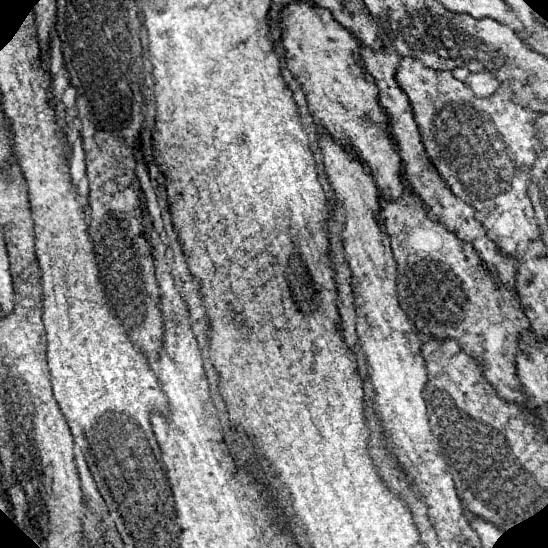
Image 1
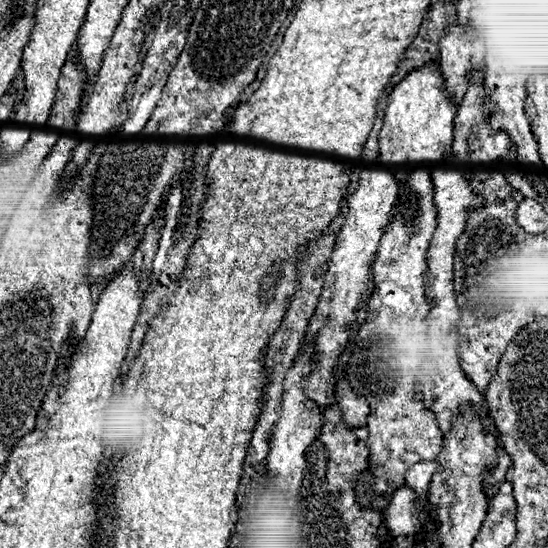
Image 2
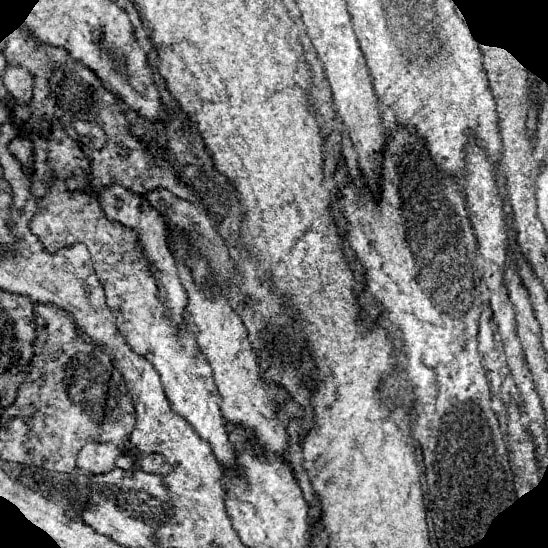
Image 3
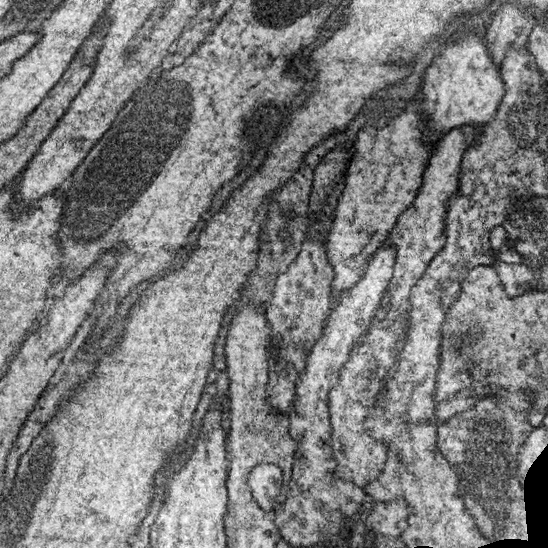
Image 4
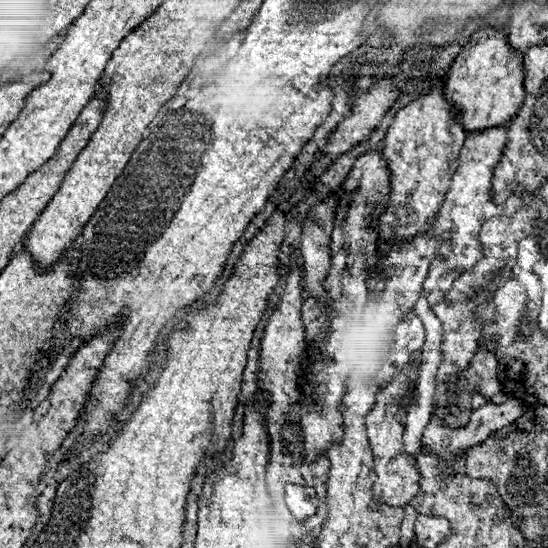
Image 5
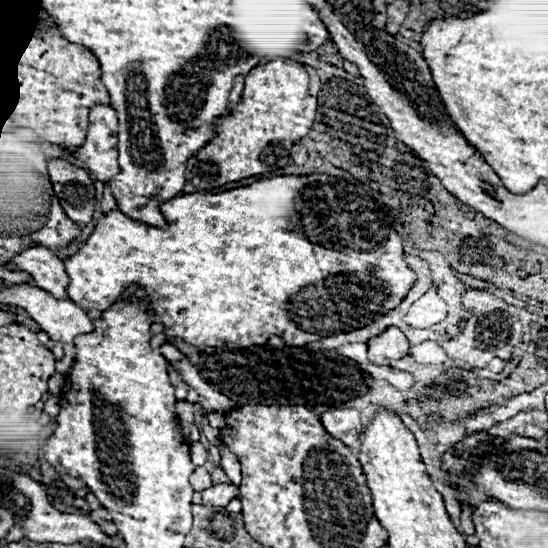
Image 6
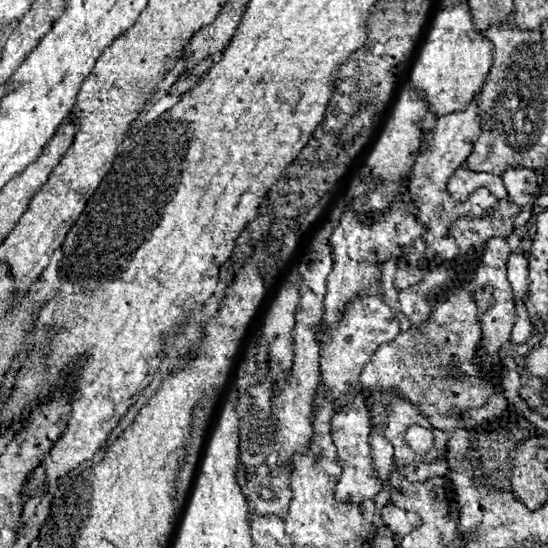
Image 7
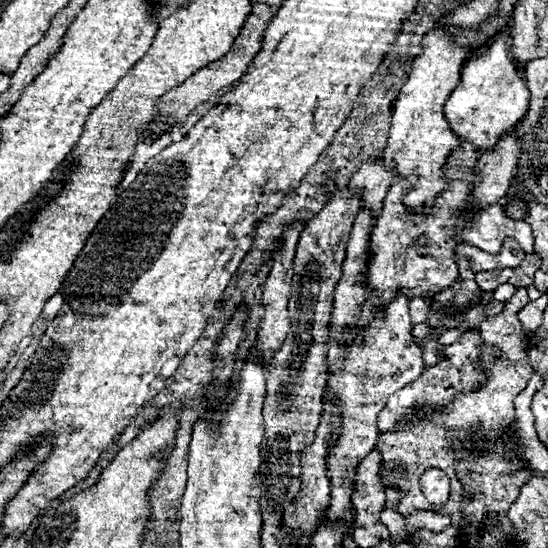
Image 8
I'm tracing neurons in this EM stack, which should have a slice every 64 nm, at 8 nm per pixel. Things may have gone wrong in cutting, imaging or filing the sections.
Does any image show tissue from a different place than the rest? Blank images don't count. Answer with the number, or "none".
6

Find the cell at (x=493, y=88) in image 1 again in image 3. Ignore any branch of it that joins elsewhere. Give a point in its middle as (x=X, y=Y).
(x=97, y=458)

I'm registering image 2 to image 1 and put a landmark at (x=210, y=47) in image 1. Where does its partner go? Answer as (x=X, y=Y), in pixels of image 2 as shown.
(x=331, y=71)

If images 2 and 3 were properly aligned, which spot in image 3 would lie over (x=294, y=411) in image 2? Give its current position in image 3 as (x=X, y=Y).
(x=169, y=170)

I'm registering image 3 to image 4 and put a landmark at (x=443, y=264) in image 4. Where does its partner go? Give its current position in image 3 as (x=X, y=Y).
(x=157, y=405)

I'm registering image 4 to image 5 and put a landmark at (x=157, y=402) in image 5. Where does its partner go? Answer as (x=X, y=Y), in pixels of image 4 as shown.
(x=122, y=374)

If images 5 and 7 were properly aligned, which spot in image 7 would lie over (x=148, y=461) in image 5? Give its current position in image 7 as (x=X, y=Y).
(x=143, y=468)

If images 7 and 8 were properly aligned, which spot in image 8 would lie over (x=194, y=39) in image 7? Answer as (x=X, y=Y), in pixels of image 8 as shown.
(x=207, y=68)

